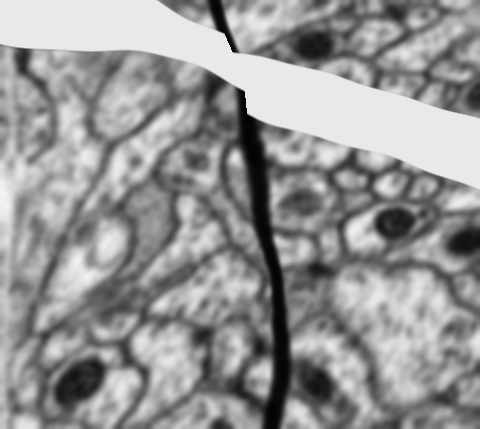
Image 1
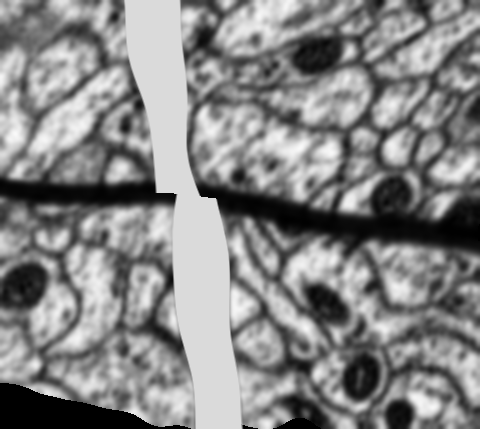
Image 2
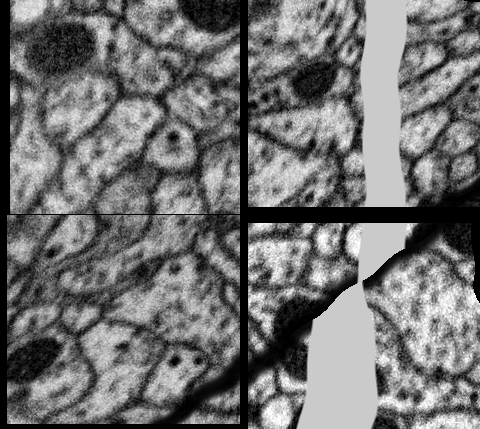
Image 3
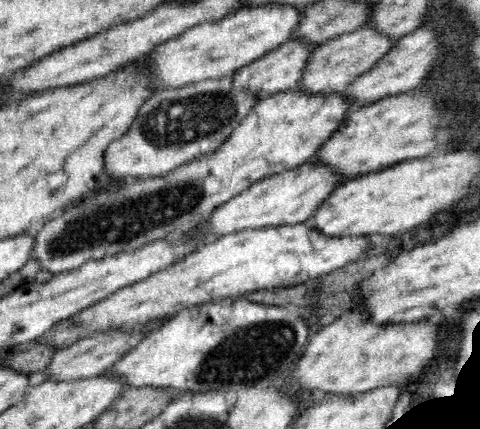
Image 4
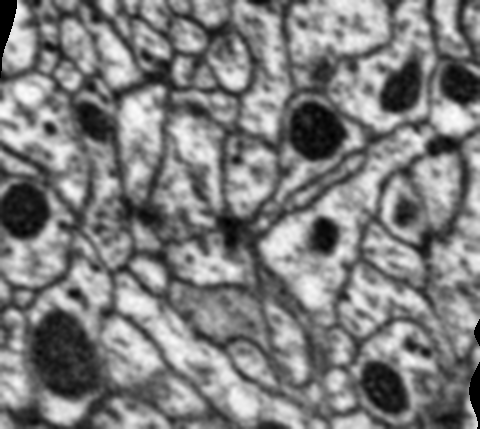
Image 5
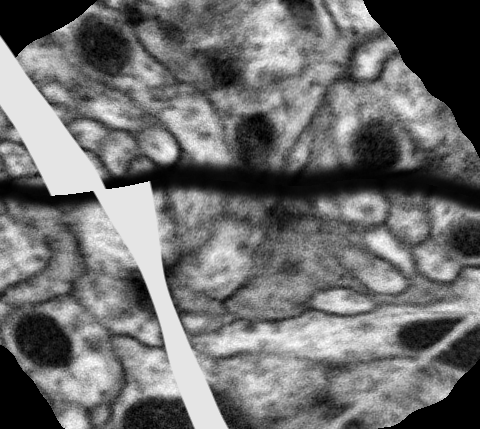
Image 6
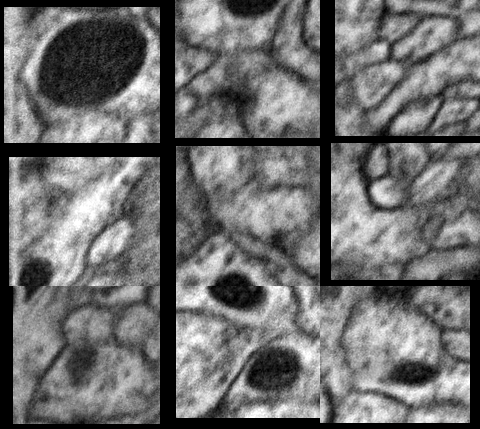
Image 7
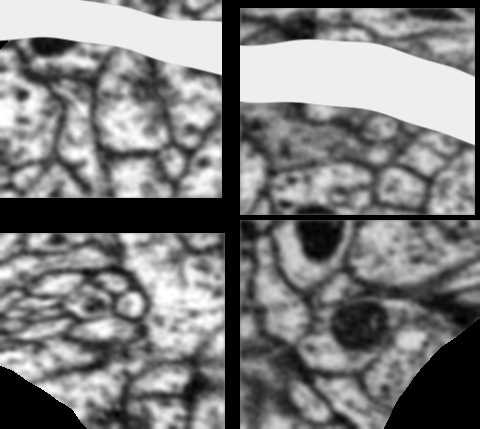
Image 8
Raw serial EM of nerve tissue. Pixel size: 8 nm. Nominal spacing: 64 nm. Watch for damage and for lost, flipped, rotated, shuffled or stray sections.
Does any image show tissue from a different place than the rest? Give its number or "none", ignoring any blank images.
4

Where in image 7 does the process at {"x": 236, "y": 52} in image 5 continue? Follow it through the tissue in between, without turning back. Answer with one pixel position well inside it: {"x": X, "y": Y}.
{"x": 389, "y": 193}

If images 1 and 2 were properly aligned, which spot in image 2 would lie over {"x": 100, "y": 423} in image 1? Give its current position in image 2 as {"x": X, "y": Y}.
{"x": 38, "y": 334}

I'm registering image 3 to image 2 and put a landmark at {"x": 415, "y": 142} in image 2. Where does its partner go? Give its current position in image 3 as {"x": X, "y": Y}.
{"x": 444, "y": 166}

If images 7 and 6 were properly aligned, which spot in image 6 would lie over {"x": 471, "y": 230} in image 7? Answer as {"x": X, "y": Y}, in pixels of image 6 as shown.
{"x": 135, "y": 58}

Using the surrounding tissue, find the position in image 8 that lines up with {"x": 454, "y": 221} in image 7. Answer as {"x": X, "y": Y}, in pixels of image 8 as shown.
{"x": 110, "y": 365}

